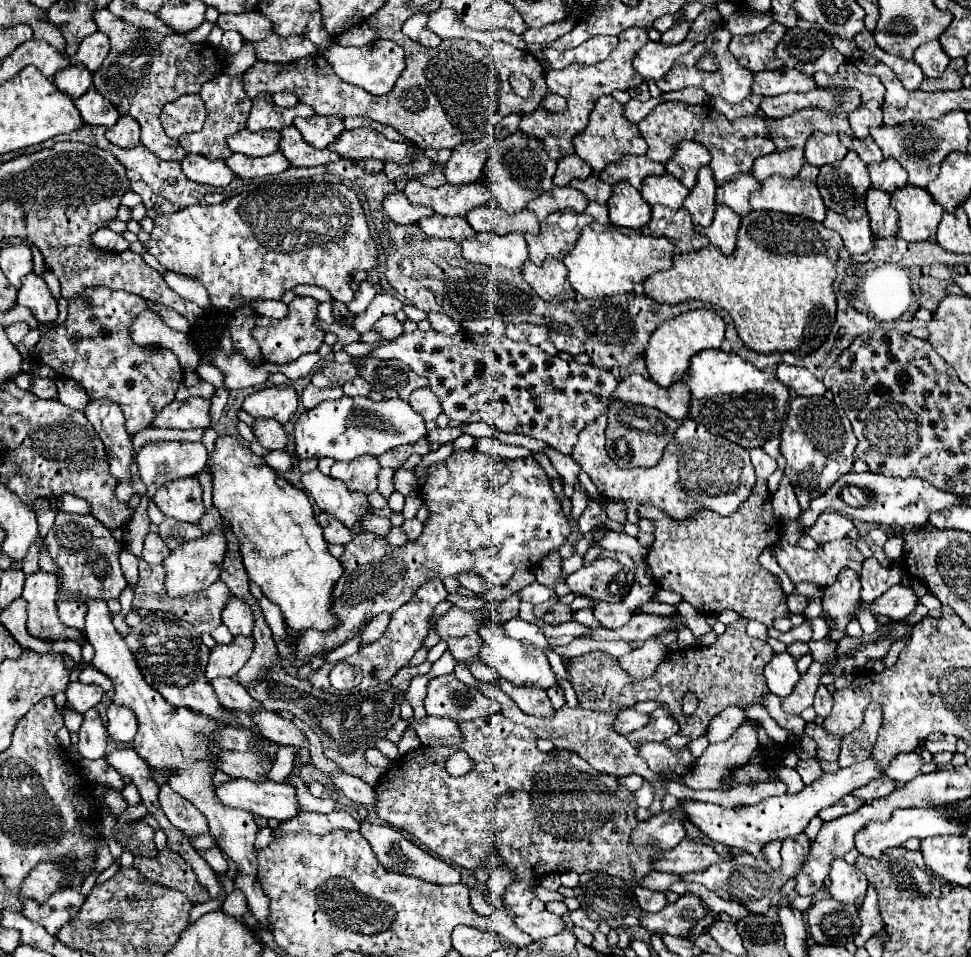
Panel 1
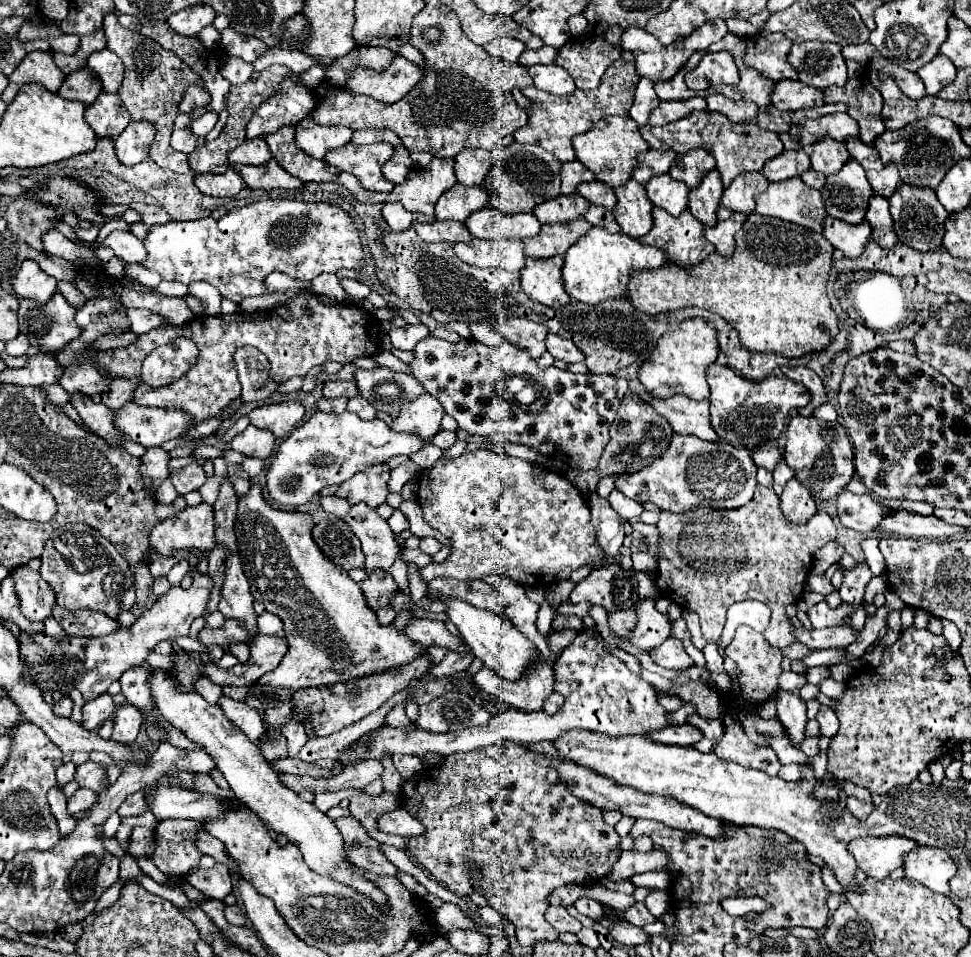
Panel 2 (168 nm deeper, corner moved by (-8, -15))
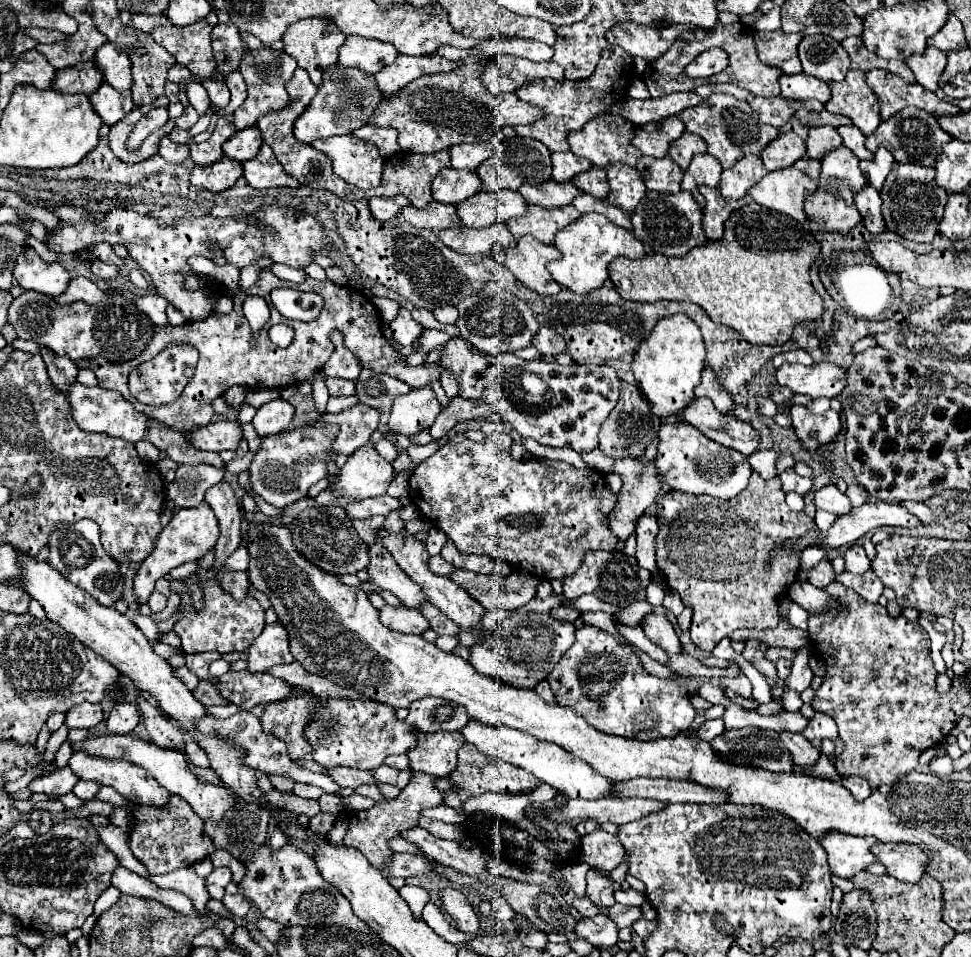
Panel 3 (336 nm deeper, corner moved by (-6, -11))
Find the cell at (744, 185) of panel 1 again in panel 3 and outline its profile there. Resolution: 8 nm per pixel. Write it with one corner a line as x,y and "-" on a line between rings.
745,155
733,167
723,171
719,191
727,199
743,199
747,191
765,175
767,175
767,169
761,163
761,159
755,155

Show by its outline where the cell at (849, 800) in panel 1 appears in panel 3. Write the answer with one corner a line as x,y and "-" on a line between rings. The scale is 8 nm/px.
841,777
841,783
851,791
851,795
857,801
863,801
871,795
871,787
869,783
865,783
865,779
857,779
857,777

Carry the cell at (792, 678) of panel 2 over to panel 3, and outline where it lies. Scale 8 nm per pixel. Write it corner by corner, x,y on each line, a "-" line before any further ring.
761,659
757,663
753,663
757,671
761,671
771,683
777,679
777,669
775,669
775,663
769,661
769,659

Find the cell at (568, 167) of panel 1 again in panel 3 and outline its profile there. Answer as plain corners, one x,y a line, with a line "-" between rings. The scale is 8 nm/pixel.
567,151
567,153
553,153
551,161
553,161
553,179
557,183
567,183
567,181
573,179
573,175
579,175
579,173
591,169
587,159
577,157
571,151

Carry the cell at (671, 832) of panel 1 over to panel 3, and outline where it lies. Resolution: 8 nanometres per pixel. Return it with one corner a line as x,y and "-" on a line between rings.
591,867
587,873
587,897
599,909
607,909
615,903
613,893
615,893
615,889
613,889
613,879
611,879
609,871

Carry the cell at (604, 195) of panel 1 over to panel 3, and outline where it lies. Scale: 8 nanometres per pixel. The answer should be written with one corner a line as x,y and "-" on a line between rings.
591,167
585,173
579,173
571,179
571,183
581,189
587,195
593,195
597,199
607,199
609,195
609,181
607,181
607,173
603,169

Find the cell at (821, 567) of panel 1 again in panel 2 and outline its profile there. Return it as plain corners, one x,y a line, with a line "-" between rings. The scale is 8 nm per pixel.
809,573
809,577
807,577
807,589
815,591
815,593
829,595
833,591
833,585
831,585
831,581
827,577
817,577
815,573

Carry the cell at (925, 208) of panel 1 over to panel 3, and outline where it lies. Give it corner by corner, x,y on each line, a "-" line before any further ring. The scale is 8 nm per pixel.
895,163
881,189
883,217
887,229
917,243
929,243
939,233
939,223
943,219
943,207
947,203
947,193
935,185
935,171
919,165

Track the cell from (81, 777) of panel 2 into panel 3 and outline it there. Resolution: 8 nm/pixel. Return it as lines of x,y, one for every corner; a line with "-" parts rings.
63,767
63,769
57,769
55,773
47,775
47,777
39,777
39,779
33,779
29,783
29,789
33,793
45,793
45,795
65,795
69,793
75,783
77,783
77,775
73,775
73,771
69,771
69,767

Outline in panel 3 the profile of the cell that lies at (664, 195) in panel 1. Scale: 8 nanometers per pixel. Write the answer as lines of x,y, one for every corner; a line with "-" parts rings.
641,157
637,163
637,169
651,191
659,193
677,193
681,187
683,171
669,159
653,159
653,157

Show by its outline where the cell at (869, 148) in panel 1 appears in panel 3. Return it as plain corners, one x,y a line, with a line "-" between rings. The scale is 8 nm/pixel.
855,125
837,127
837,131
843,137
843,145
849,147
859,159
873,159
873,153
867,151
867,147
865,147
865,135

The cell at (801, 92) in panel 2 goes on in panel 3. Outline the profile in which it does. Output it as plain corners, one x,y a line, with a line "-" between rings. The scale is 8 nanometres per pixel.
797,73
797,75
781,75
781,97
793,99
793,101
807,101
817,99
821,103
827,103
831,93
825,81
819,81
811,75

